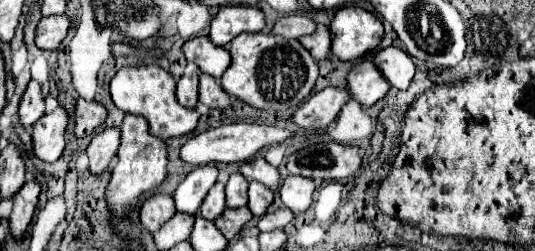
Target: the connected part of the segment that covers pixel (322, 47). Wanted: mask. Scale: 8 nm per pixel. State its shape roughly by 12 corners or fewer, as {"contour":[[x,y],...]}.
{"contour":[[316,25],[312,35],[298,41],[316,61],[330,53],[330,31]]}

